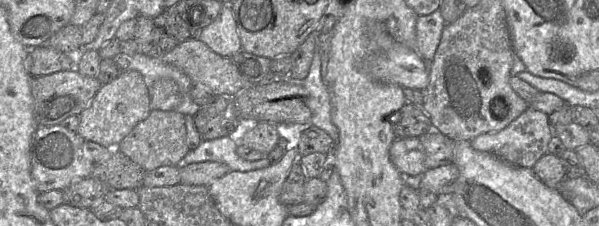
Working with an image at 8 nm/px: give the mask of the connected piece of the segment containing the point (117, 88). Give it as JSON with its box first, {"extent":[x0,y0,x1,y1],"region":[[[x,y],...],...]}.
{"extent":[77,70,151,148],"region":[[[122,70],[111,82],[102,84],[90,104],[79,114],[77,133],[86,141],[115,148],[151,112],[149,89],[138,71]]]}

